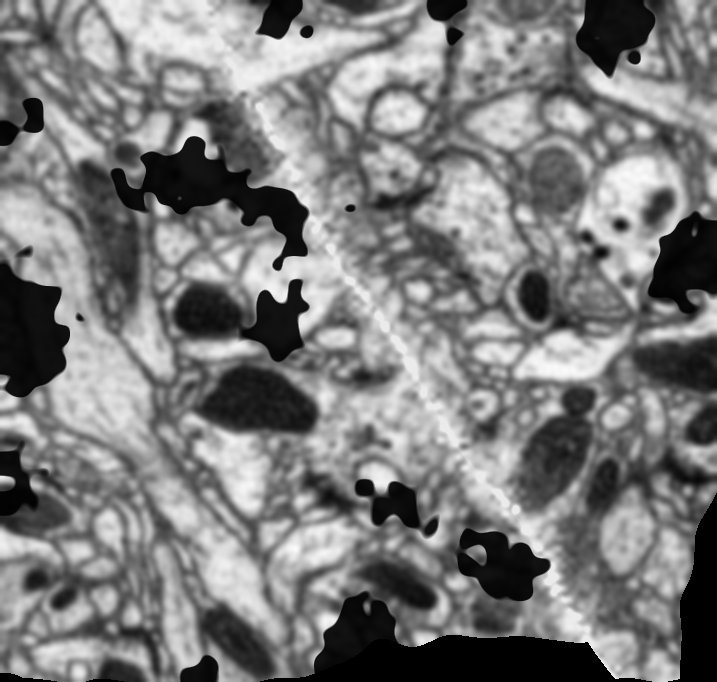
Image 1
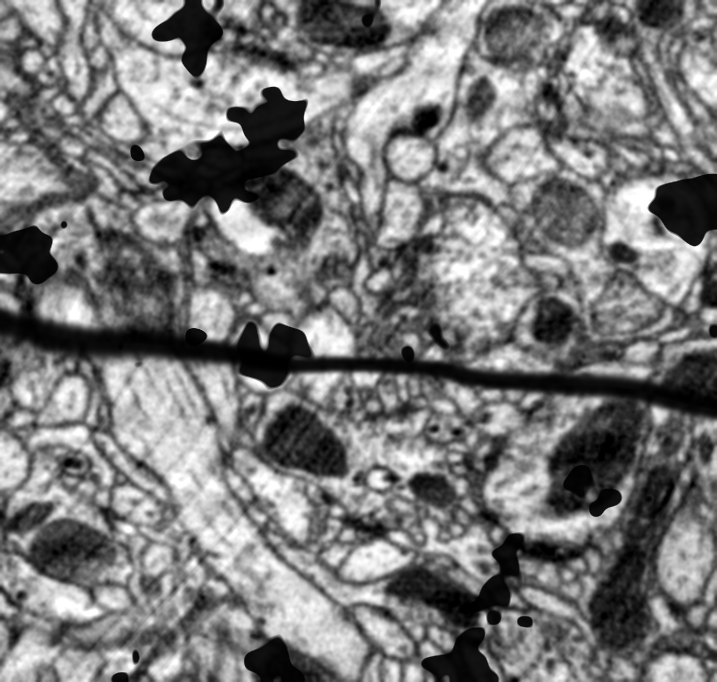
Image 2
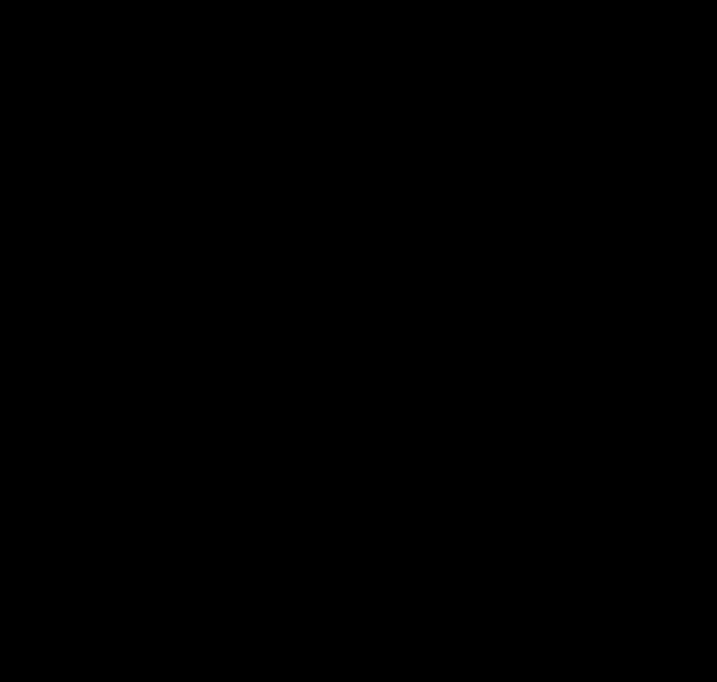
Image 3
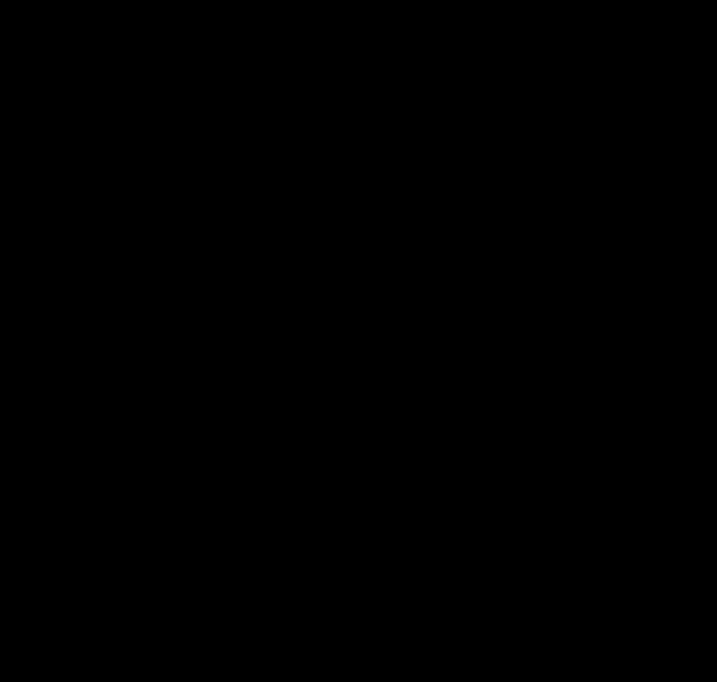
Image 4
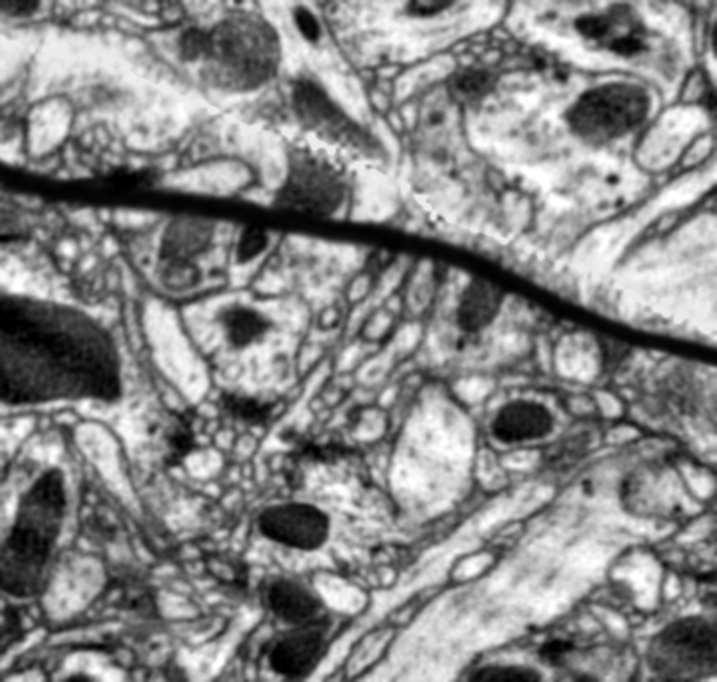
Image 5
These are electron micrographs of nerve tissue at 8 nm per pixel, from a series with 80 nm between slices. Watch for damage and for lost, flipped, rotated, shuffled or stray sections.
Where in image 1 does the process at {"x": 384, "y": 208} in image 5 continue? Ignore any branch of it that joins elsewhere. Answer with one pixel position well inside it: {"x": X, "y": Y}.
{"x": 396, "y": 113}

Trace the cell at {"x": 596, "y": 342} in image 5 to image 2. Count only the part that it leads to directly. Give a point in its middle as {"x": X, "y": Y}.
{"x": 210, "y": 317}

